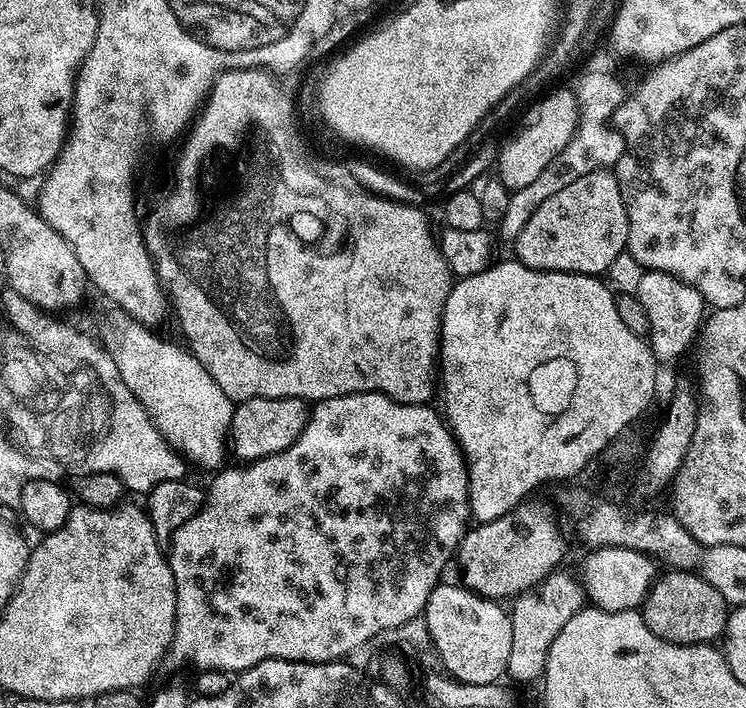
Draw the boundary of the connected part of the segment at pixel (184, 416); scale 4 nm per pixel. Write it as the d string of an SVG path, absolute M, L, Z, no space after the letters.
M111 307L100 326L101 343L112 356L126 387L141 402L155 428L161 432L167 443L190 463L210 470L223 465L224 452L227 453L231 435L235 403L223 393L222 386L210 375L209 371L185 347L180 347L154 334L151 327L137 322L120 308Z

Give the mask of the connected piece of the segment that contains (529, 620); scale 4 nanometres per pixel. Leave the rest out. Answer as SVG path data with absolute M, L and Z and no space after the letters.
M564 570L553 572L542 583L536 585L534 590L521 592L515 597L510 604L512 637L507 675L513 676L513 681L539 681L544 675L546 658L550 654L550 646L554 646L554 638L558 638L562 626L566 626L572 615L585 607L585 604L586 597L577 577L567 576Z

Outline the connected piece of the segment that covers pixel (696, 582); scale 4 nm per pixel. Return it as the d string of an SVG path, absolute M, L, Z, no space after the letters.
M668 570L657 575L642 605L644 624L658 638L671 644L707 644L724 635L730 605L702 578L693 572Z

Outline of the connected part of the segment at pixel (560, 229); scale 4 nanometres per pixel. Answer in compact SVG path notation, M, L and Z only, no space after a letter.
M594 170L578 178L578 182L570 182L570 186L558 190L558 194L550 194L534 214L530 214L530 222L522 226L522 230L514 241L515 259L543 272L581 272L587 276L604 274L609 271L611 263L618 254L626 251L628 246L628 206L622 198L620 183L612 170Z

